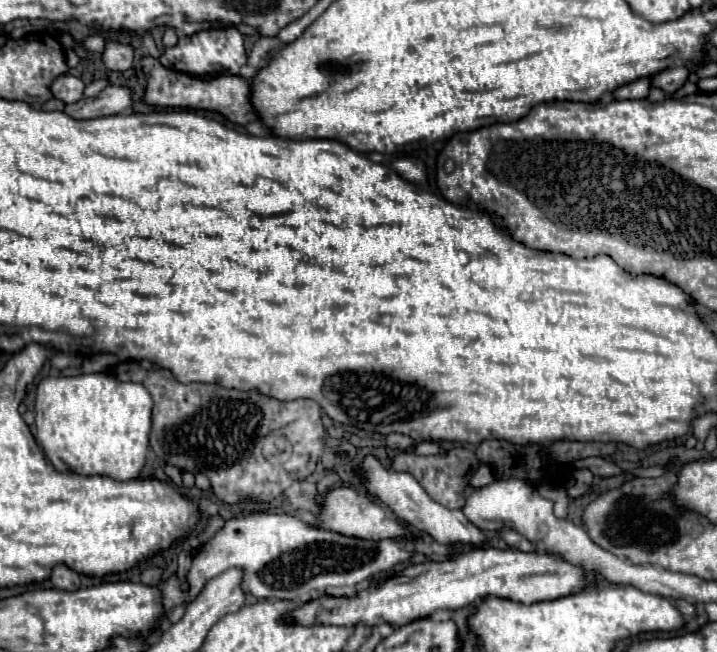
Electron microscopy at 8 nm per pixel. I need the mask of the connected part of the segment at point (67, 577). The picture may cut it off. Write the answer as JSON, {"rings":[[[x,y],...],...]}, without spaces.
{"rings":[[[56,565],[50,581],[56,589],[62,589],[62,591],[74,591],[80,587],[80,575],[68,569],[66,565]]]}

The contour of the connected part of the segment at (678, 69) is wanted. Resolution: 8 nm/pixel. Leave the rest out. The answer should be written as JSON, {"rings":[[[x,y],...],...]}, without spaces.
{"rings":[[[674,65],[674,67],[668,67],[668,69],[652,75],[650,85],[662,89],[664,93],[674,93],[686,81],[686,77],[688,77],[688,71],[682,65]]]}

